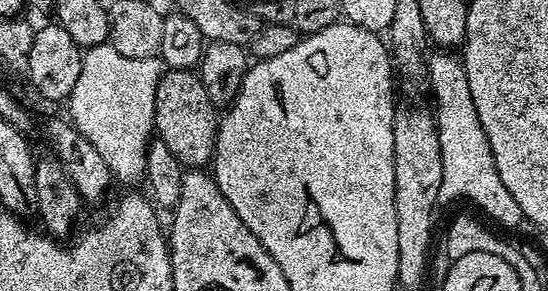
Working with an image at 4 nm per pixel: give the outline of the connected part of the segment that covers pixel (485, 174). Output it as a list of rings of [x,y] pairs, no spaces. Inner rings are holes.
[[[436,52],[427,59],[427,73],[432,80],[432,94],[436,97],[434,113],[438,128],[438,144],[442,148],[442,188],[440,202],[456,202],[461,198],[464,202],[473,202],[480,210],[485,210],[496,222],[508,228],[514,228],[525,216],[522,208],[518,208],[518,200],[510,196],[506,184],[502,184],[502,176],[498,176],[498,168],[494,164],[494,156],[490,152],[490,140],[486,140],[486,132],[482,132],[482,120],[478,120],[478,111],[474,109],[474,96],[470,96],[470,80],[466,80],[466,68],[459,57],[452,52]]]

